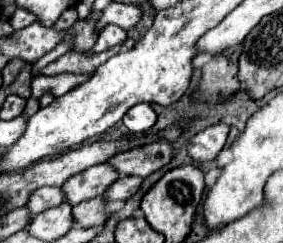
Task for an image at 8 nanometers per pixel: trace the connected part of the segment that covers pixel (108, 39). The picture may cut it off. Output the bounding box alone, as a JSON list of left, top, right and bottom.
[92,25,126,53]

